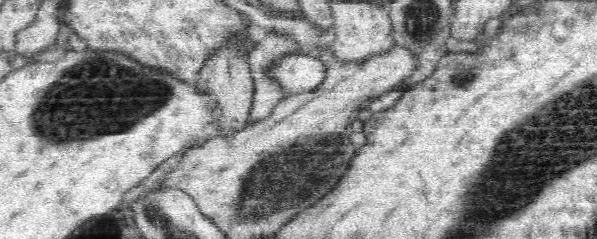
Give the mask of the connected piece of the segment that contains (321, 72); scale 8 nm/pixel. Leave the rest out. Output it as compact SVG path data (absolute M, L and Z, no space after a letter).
M292 54L274 65L271 74L294 95L316 90L325 81L327 66L315 57Z

